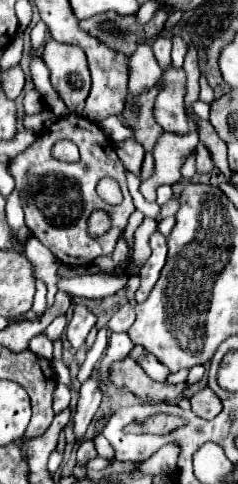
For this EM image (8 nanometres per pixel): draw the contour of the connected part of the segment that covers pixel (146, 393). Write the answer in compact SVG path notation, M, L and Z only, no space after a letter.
M123 359L111 365L109 371L109 381L115 383L117 387L127 387L133 391L139 399L145 403L173 403L179 399L183 389L187 387L185 383L179 385L167 385L167 383L157 383L151 377L145 375L145 371L133 361L133 359Z

